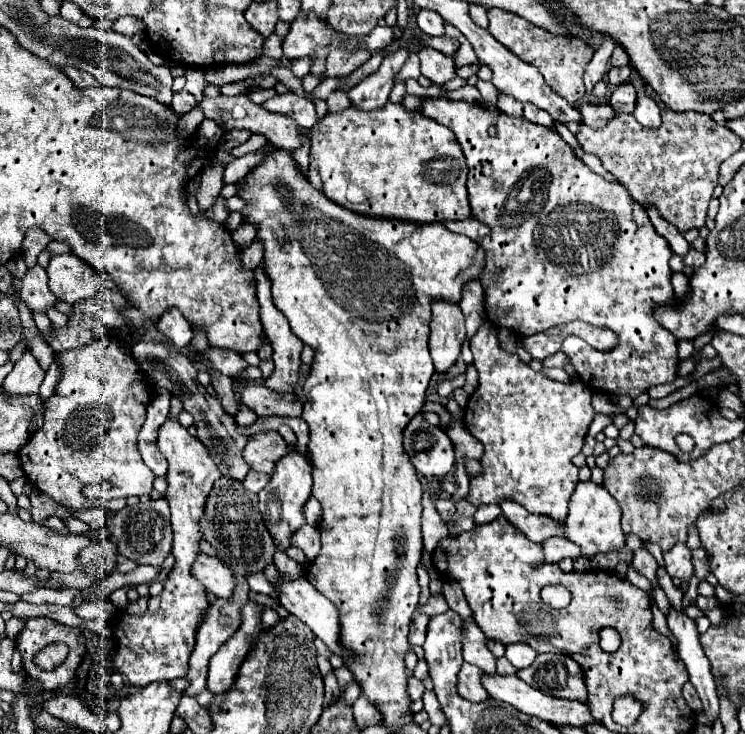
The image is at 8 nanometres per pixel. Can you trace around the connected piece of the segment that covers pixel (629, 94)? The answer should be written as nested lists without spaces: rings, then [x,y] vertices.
[[[623,83],[623,85],[617,85],[609,103],[615,111],[619,113],[633,113],[635,109],[635,99],[637,99],[637,93],[635,93],[635,87],[629,85],[629,83]]]

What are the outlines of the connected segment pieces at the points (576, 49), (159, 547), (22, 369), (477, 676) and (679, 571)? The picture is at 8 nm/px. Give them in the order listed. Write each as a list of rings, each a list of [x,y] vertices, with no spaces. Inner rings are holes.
[[[503,9],[489,11],[489,33],[503,47],[507,47],[511,53],[515,53],[521,61],[535,65],[539,69],[539,73],[543,75],[545,83],[553,91],[557,91],[563,99],[567,99],[571,105],[577,105],[577,101],[583,99],[583,95],[585,95],[583,73],[585,73],[587,63],[593,57],[593,49],[587,47],[585,41],[581,41],[577,37],[567,37],[567,35],[553,35],[553,33],[529,23],[527,19],[515,15],[515,13],[507,13]]]
[[[165,499],[149,501],[145,505],[125,507],[125,509],[117,511],[117,515],[113,517],[113,521],[107,523],[107,529],[109,529],[111,537],[115,537],[119,541],[119,553],[125,555],[125,557],[129,557],[131,561],[135,561],[139,565],[161,567],[161,563],[171,553],[173,531],[171,531],[169,507],[167,507]]]
[[[25,351],[21,361],[17,361],[13,371],[7,375],[7,379],[3,383],[3,393],[11,395],[11,397],[37,395],[43,377],[45,377],[45,373],[39,367],[37,359],[29,351]]]
[[[463,663],[461,671],[459,671],[459,681],[457,681],[457,691],[463,699],[469,699],[469,701],[489,699],[487,691],[483,691],[481,675],[483,675],[483,671],[479,667],[475,667],[471,663]]]
[[[677,543],[675,547],[671,547],[669,551],[663,553],[665,559],[665,569],[671,577],[677,579],[689,579],[693,575],[693,563],[691,563],[691,551],[687,549],[687,545]]]

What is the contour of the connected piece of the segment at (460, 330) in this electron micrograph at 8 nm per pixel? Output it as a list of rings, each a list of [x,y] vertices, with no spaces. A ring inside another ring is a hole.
[[[443,299],[431,301],[431,337],[429,349],[439,373],[445,373],[459,357],[465,339],[465,319],[457,303],[447,303]]]

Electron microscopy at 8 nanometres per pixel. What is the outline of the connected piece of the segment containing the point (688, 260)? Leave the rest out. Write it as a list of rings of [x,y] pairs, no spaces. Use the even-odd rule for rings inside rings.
[[[689,249],[689,253],[683,257],[683,265],[685,265],[683,273],[685,273],[687,277],[691,277],[691,273],[693,273],[697,267],[703,265],[703,253],[697,251],[697,249]]]

